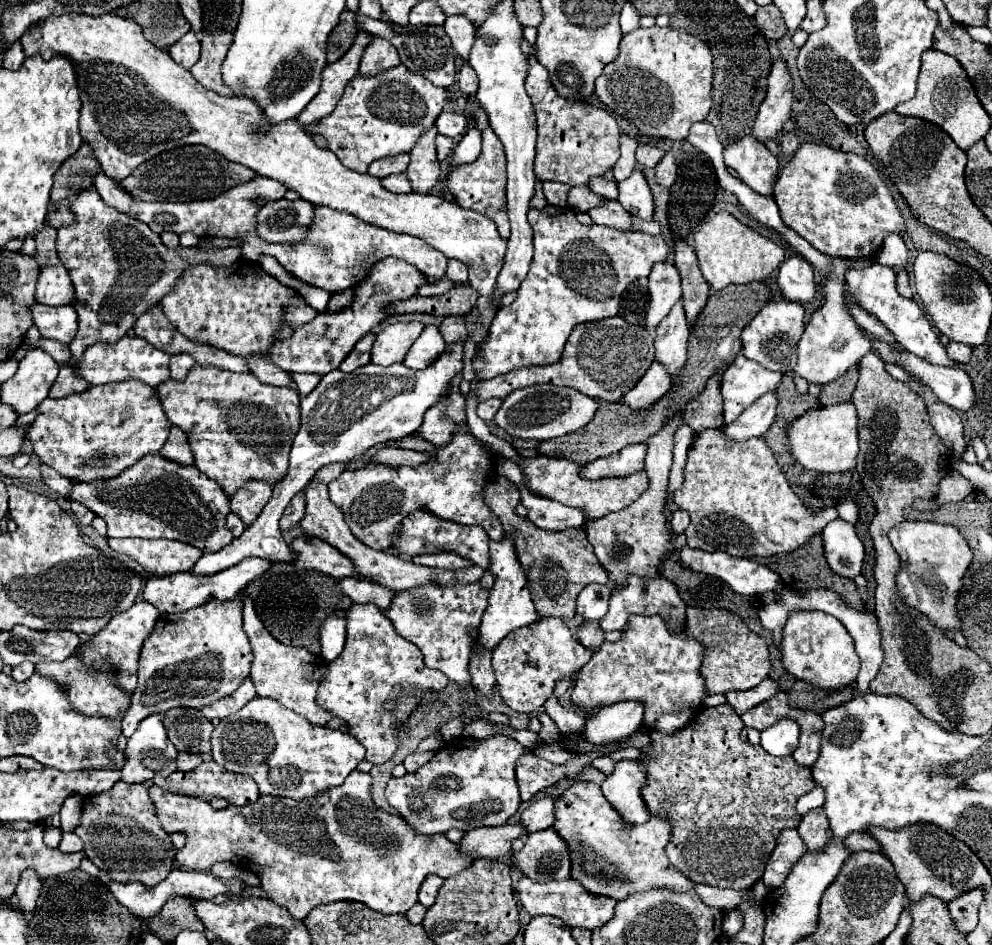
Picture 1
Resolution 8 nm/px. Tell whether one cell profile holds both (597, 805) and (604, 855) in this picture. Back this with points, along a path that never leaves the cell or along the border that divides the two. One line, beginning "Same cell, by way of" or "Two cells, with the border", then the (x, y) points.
Same cell, by way of (600, 826)

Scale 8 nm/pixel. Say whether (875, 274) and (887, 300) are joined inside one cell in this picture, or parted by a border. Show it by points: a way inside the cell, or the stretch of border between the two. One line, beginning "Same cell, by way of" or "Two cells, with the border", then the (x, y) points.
Same cell, by way of (881, 292)

